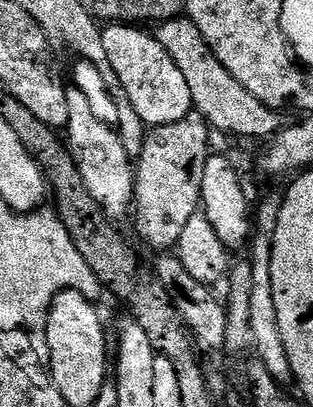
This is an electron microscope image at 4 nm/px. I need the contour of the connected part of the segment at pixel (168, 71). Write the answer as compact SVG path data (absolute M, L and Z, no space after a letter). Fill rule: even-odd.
M112 23L102 32L102 47L106 49L106 59L110 61L110 67L118 83L126 91L134 111L138 111L145 126L165 125L188 116L193 112L192 100L190 99L190 87L186 87L186 79L183 78L182 71L174 67L174 59L170 59L166 47L162 47L162 43L158 43L151 32L143 33L140 29L143 28L132 23Z

